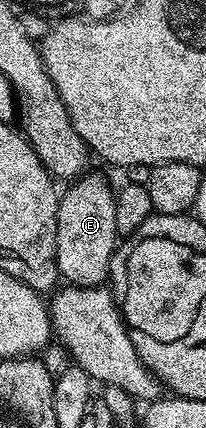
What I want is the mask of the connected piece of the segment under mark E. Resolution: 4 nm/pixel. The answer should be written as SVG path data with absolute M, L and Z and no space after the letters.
M88 171L82 177L74 178L66 190L62 190L57 211L57 251L55 262L59 276L68 286L94 289L108 280L111 271L111 257L117 248L117 211L115 210L116 190L99 173Z

